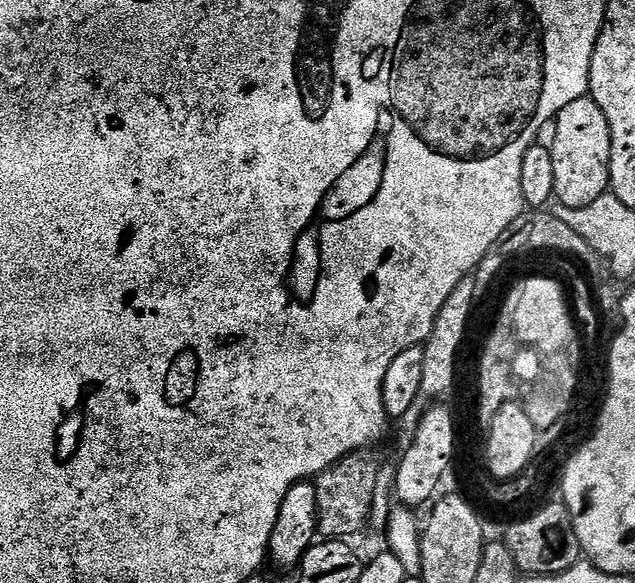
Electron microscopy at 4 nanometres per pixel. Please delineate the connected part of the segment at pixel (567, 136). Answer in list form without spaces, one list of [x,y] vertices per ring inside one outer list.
[[[591,96],[566,104],[554,119],[556,131],[552,134],[550,149],[554,164],[554,198],[565,206],[565,211],[581,210],[598,200],[609,189],[610,124],[602,116],[602,108]]]

